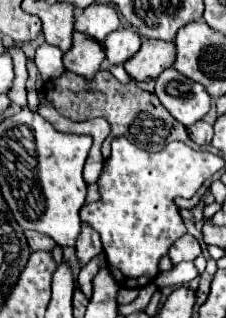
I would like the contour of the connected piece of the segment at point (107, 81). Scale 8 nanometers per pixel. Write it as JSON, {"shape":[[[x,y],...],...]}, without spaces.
{"shape":[[[101,70],[93,76],[93,80],[85,80],[83,76],[77,76],[73,72],[63,72],[59,78],[45,84],[47,98],[53,102],[55,110],[63,114],[69,120],[83,122],[91,118],[105,118],[111,124],[111,134],[101,146],[103,158],[107,160],[111,154],[111,140],[115,136],[125,136],[129,142],[135,142],[139,148],[149,152],[159,152],[165,148],[165,144],[179,140],[185,142],[191,148],[199,148],[187,134],[187,128],[183,124],[177,124],[173,116],[159,104],[155,94],[149,94],[141,90],[135,82],[121,84],[117,78],[113,78],[107,70]]]}

